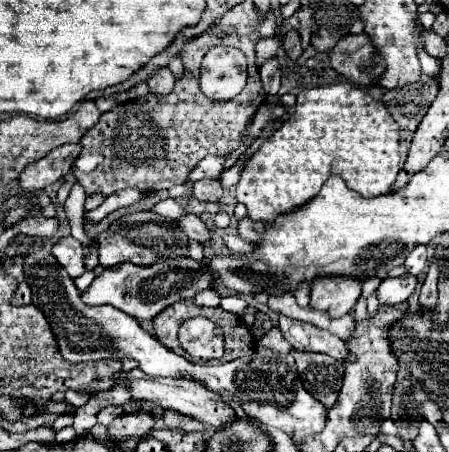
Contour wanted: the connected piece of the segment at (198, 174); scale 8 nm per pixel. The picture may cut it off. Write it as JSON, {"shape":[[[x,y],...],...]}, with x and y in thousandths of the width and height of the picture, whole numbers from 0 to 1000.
{"shape":[[[465,343],[465,347],[448,352],[448,361],[425,378],[425,387],[421,387],[416,400],[421,400],[421,405],[434,405],[434,400],[457,396],[457,392],[483,396],[488,383],[497,378],[497,365],[501,365],[506,352],[510,352],[510,343],[506,343],[506,347],[474,347],[474,343]]]}

